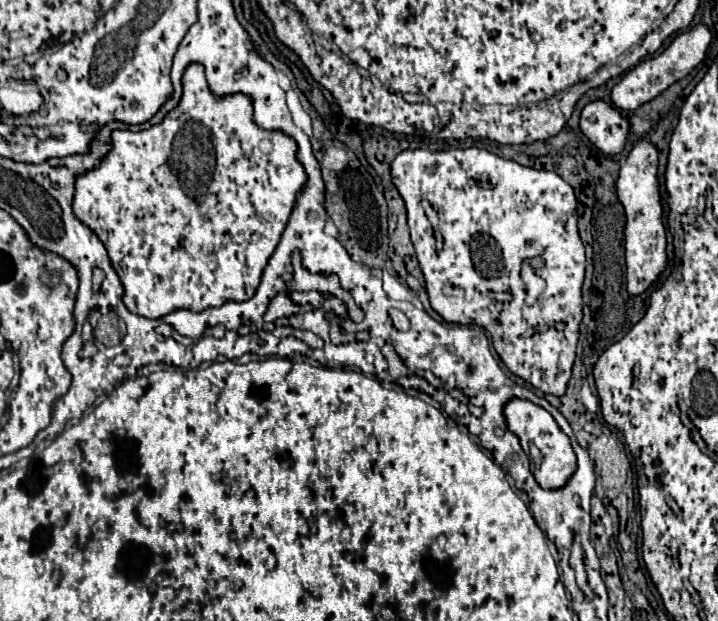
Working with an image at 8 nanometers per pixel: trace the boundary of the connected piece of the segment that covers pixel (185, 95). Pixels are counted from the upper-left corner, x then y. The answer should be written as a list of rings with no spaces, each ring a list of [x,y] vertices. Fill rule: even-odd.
[[[190,64],[184,70],[182,76],[182,98],[174,110],[170,110],[160,124],[150,126],[148,130],[140,132],[130,132],[130,130],[114,130],[110,134],[112,138],[112,148],[110,152],[100,160],[98,166],[92,170],[86,170],[84,174],[76,176],[76,194],[74,194],[74,204],[72,210],[80,222],[84,222],[90,230],[96,232],[96,236],[102,240],[102,244],[108,250],[110,262],[116,270],[116,274],[122,280],[124,286],[124,304],[130,312],[138,316],[146,316],[152,320],[158,320],[174,310],[192,310],[192,312],[202,312],[212,306],[222,306],[228,300],[244,302],[250,300],[256,294],[256,288],[260,284],[262,272],[268,264],[268,258],[276,250],[280,236],[288,224],[288,218],[292,214],[292,208],[296,206],[296,198],[300,190],[306,184],[306,170],[296,158],[298,146],[296,142],[284,134],[282,130],[262,130],[254,124],[252,118],[252,98],[246,94],[228,94],[228,96],[216,96],[208,88],[206,76],[204,76],[204,66],[202,64]]]

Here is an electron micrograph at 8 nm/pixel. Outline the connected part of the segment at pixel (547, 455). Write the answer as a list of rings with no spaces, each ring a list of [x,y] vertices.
[[[514,398],[506,404],[504,416],[506,416],[508,428],[520,438],[520,444],[526,454],[530,454],[530,448],[528,448],[530,444],[534,444],[542,452],[542,464],[538,470],[534,470],[536,482],[546,490],[564,488],[576,470],[576,454],[572,450],[570,438],[558,428],[556,420],[544,408],[528,402],[528,400],[518,400],[518,398]]]

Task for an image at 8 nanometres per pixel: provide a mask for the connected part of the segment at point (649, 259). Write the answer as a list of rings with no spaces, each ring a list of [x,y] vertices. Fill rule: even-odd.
[[[634,144],[616,182],[618,198],[626,210],[626,280],[632,296],[642,294],[666,268],[666,230],[658,192],[658,152],[652,144]]]

